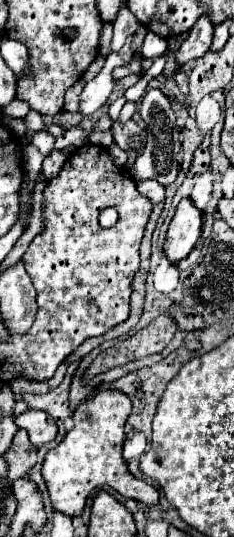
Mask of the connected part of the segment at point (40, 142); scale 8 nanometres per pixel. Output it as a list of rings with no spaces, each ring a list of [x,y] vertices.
[[[35,131],[31,135],[31,143],[41,151],[41,153],[49,153],[53,149],[53,143],[55,143],[55,137],[47,131]]]

